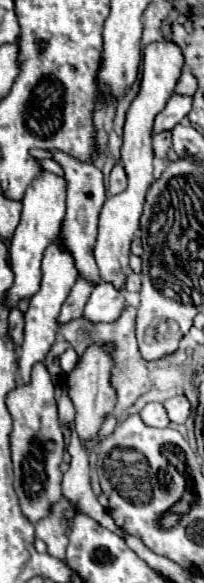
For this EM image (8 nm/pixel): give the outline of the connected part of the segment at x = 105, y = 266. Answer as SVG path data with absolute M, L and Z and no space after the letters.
M152 42L144 50L140 90L126 112L126 124L124 124L122 164L126 168L128 186L124 192L106 198L102 212L100 212L100 220L98 220L98 242L94 248L94 256L96 256L98 268L100 268L102 282L114 284L116 290L124 290L124 286L126 286L126 278L130 272L130 266L128 266L130 242L132 242L134 232L138 230L138 224L140 224L140 212L144 206L146 192L148 192L150 184L154 182L154 176L152 176L152 172L154 172L154 168L152 168L152 160L154 160L152 120L156 118L158 112L164 110L164 104L170 100L174 86L180 78L182 66L184 66L184 56L180 56L180 48L176 48L176 44Z

